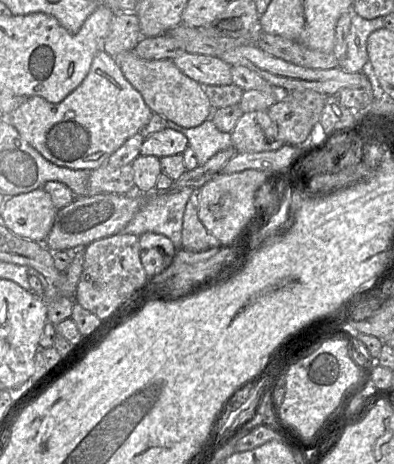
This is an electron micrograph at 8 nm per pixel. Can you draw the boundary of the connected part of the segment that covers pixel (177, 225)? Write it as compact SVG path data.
M195 188L181 191L154 191L140 196L140 210L120 232L141 236L146 232L168 237L182 250L183 217L187 202Z

